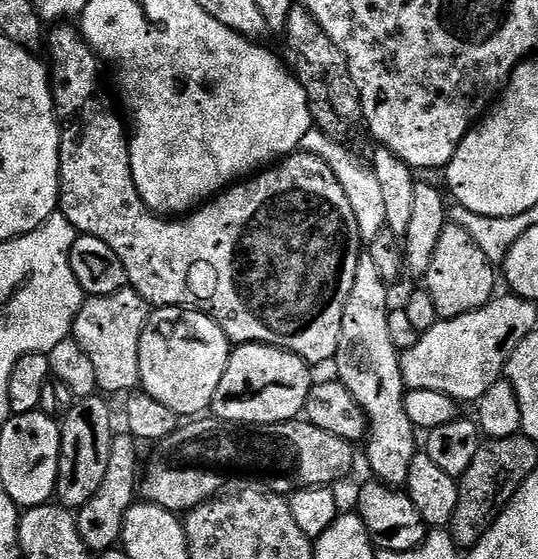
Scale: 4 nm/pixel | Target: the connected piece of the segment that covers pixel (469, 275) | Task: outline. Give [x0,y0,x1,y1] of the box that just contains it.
[424,225,496,319]

